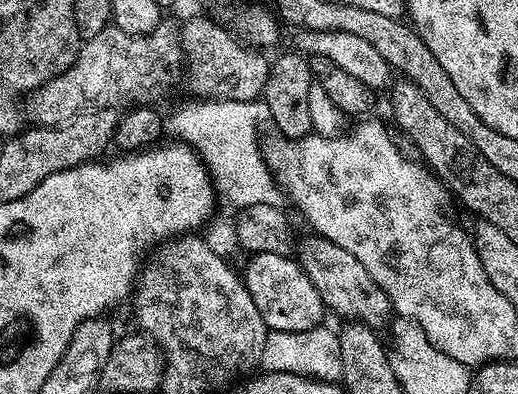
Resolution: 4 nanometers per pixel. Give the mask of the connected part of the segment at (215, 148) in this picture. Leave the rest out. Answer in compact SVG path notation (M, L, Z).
M202 98L188 99L188 104L183 104L175 113L170 117L169 115L164 119L163 130L168 137L174 138L180 144L187 144L195 151L196 154L203 160L204 166L207 168L207 173L211 176L211 183L215 185L215 190L220 201L223 200L227 204L232 204L235 210L242 210L249 206L257 206L258 204L278 204L282 205L285 200L285 193L282 188L279 187L275 176L267 168L267 163L263 157L263 149L261 147L261 135L259 136L259 112L261 116L261 108L258 103L255 102L233 102L232 100L205 100Z

